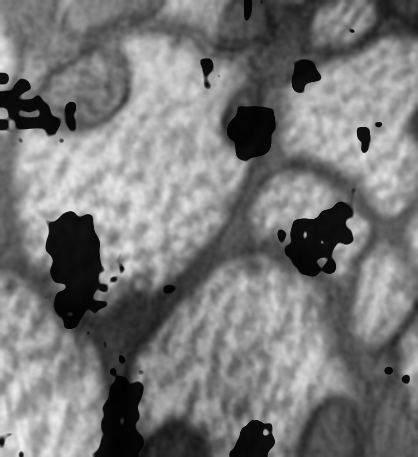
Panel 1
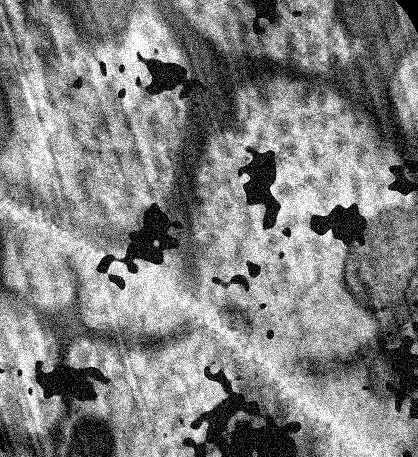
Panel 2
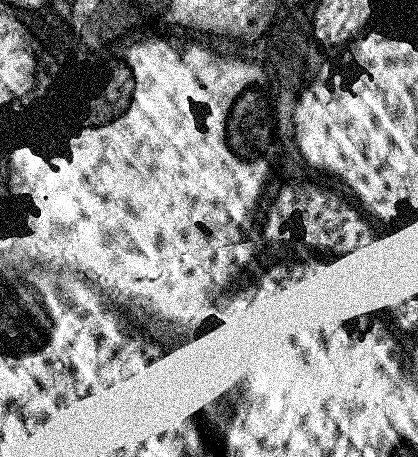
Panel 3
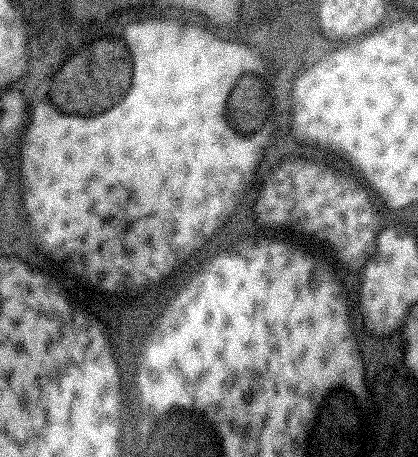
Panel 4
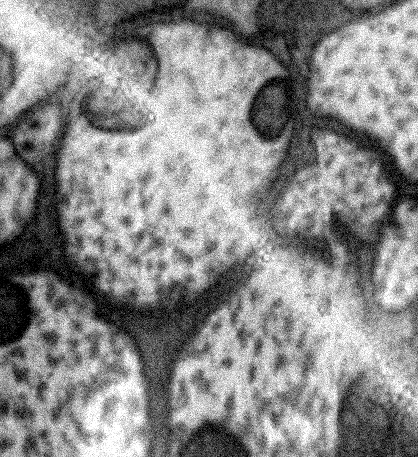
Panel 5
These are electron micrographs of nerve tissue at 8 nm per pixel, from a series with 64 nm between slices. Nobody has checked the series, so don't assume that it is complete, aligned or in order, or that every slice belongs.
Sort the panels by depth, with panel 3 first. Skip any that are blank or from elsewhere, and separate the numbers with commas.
3, 4, 5, 1, 2

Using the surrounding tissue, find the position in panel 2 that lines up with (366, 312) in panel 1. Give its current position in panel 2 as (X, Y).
(42, 250)

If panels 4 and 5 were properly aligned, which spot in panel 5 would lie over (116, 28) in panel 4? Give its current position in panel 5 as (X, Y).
(145, 23)

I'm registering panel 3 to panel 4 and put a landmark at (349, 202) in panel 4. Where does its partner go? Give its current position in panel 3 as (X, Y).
(345, 233)

